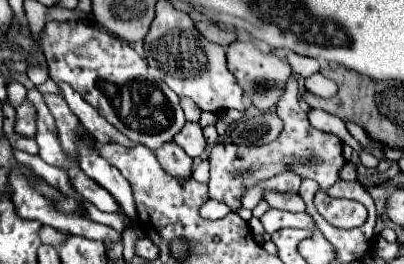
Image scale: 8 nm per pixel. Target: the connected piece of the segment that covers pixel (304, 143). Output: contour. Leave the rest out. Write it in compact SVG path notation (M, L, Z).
M287 84L279 104L277 104L277 114L285 122L283 132L279 138L267 146L241 146L241 144L232 144L217 142L211 150L209 156L209 196L213 200L221 200L231 206L235 212L239 208L239 200L243 194L243 186L257 184L261 180L267 180L269 174L279 174L285 170L293 170L301 174L301 178L313 178L321 188L329 188L339 180L339 170L345 164L343 158L343 142L327 132L321 132L309 124L307 112L301 110L299 106L299 92L297 84Z

